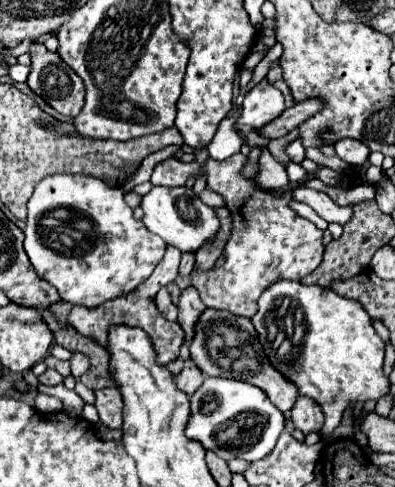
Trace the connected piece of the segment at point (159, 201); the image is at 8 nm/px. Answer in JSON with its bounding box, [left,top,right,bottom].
[141,186,219,252]

